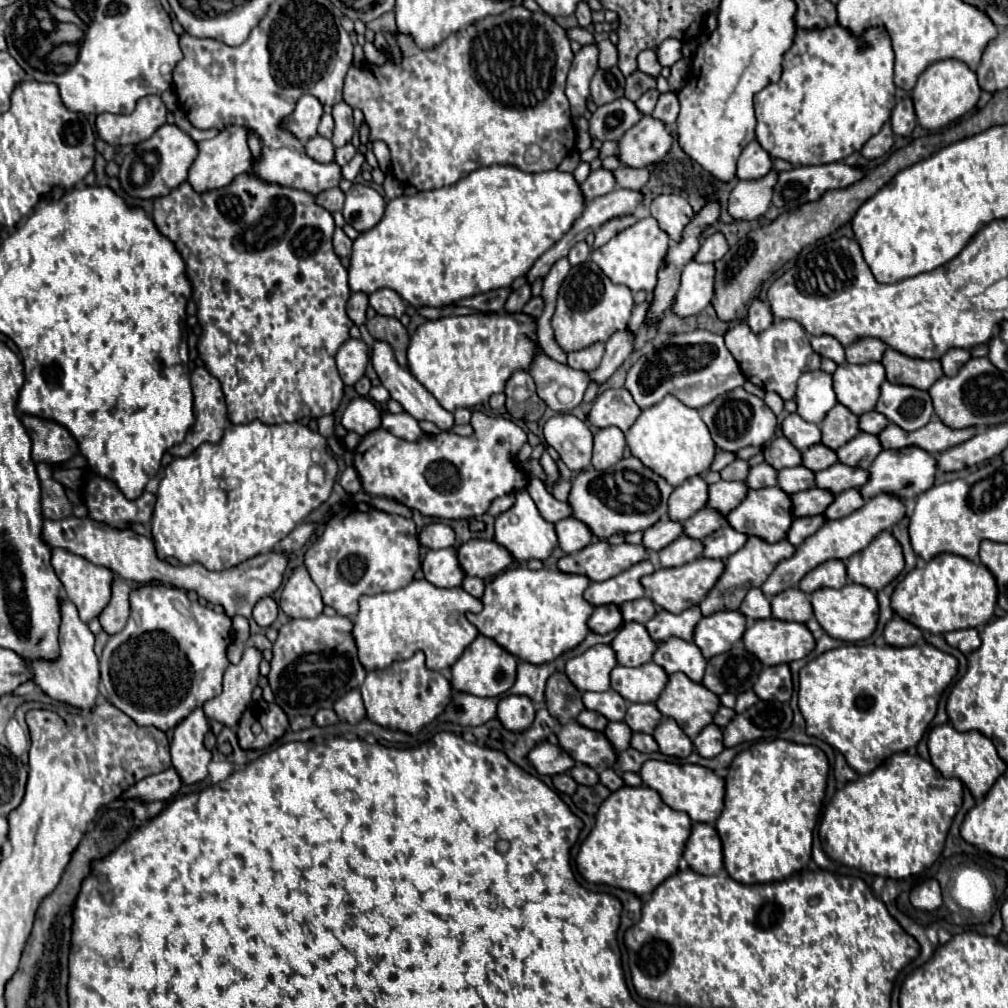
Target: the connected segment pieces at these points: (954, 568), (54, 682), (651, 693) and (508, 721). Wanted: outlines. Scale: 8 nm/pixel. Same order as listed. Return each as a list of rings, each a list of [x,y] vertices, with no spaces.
[[[939,554],[931,562],[927,562],[925,568],[915,568],[897,584],[891,596],[891,608],[895,610],[895,614],[933,634],[983,626],[993,618],[995,606],[995,576],[987,566],[975,564],[957,554]]]
[[[67,598],[61,600],[61,630],[59,630],[59,660],[55,662],[35,662],[33,682],[53,700],[71,704],[79,710],[93,710],[99,696],[99,662],[93,652],[93,634],[85,622],[79,620],[77,608]]]
[[[655,662],[637,668],[615,666],[611,672],[611,688],[629,702],[655,702],[667,680],[669,674]]]
[[[503,696],[497,706],[497,716],[507,730],[521,732],[533,724],[535,704],[525,696]]]

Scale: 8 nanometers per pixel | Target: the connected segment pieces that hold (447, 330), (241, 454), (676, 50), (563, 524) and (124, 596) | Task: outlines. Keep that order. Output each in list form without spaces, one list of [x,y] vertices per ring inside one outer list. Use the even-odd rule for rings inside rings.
[[[491,312],[491,314],[467,314],[439,320],[427,320],[411,336],[407,350],[409,372],[437,398],[437,402],[453,412],[455,408],[473,408],[489,400],[491,394],[503,392],[505,382],[515,370],[529,370],[537,356],[537,320],[523,312]]]
[[[253,420],[249,424],[231,424],[221,442],[217,444],[201,444],[195,452],[191,452],[189,456],[185,458],[175,458],[169,466],[165,466],[165,474],[159,482],[159,490],[157,490],[157,502],[155,502],[155,510],[153,510],[153,518],[151,518],[151,534],[153,534],[153,542],[155,542],[155,552],[161,560],[167,560],[167,558],[177,558],[181,564],[193,564],[193,562],[201,562],[207,570],[223,570],[223,568],[231,568],[231,566],[237,566],[257,554],[265,554],[269,552],[279,540],[283,540],[297,524],[301,524],[311,510],[315,510],[317,506],[321,506],[329,494],[331,494],[331,488],[333,488],[333,482],[335,482],[335,476],[337,476],[337,462],[335,458],[327,452],[327,440],[319,434],[319,432],[313,432],[309,430],[307,426],[299,424],[299,422],[293,422],[293,424],[263,424],[259,420]],[[311,466],[321,466],[325,470],[325,484],[323,486],[317,486],[317,484],[311,484],[307,480],[307,472]]]
[[[669,38],[669,40],[665,40],[657,50],[655,50],[655,54],[657,54],[657,58],[659,58],[659,64],[665,68],[669,68],[669,66],[673,66],[679,58],[681,58],[681,42],[679,40],[675,40],[675,38]]]
[[[563,518],[561,522],[557,522],[555,532],[557,532],[559,548],[565,554],[579,552],[593,540],[593,536],[589,534],[589,528],[583,522],[577,522],[575,518]]]
[[[115,578],[111,602],[101,612],[99,622],[101,622],[103,630],[109,636],[113,636],[113,634],[119,634],[125,628],[127,618],[129,618],[129,586],[121,578]]]

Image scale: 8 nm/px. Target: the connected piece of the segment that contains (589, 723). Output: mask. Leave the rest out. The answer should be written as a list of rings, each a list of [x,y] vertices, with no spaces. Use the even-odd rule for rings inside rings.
[[[583,710],[579,716],[577,716],[577,722],[579,724],[583,724],[585,728],[591,728],[591,730],[605,730],[605,726],[607,726],[607,718],[605,716],[601,716],[601,714],[597,714],[597,712],[593,712],[593,710]]]

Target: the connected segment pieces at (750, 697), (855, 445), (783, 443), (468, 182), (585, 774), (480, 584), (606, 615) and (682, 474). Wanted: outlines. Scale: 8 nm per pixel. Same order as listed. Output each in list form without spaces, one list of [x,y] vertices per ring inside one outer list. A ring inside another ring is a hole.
[[[747,690],[745,694],[741,694],[741,696],[737,698],[737,704],[735,704],[735,708],[733,708],[733,710],[735,710],[737,714],[741,714],[741,712],[745,712],[749,706],[753,706],[757,700],[759,700],[759,698],[757,698],[757,694],[755,694],[753,690]]]
[[[857,434],[853,440],[849,440],[845,446],[837,448],[837,460],[841,464],[847,464],[851,468],[855,466],[867,466],[869,462],[873,462],[873,458],[881,452],[881,444],[877,442],[877,436],[873,434]]]
[[[783,436],[771,440],[765,446],[763,456],[765,456],[765,462],[769,466],[773,466],[775,470],[783,470],[783,468],[791,468],[791,466],[801,464],[801,452]]]
[[[487,166],[487,168],[479,168],[475,172],[471,172],[469,176],[465,176],[463,180],[459,180],[457,184],[449,186],[449,188],[437,188],[437,190],[429,190],[429,192],[417,192],[413,196],[399,196],[387,202],[385,206],[385,214],[381,218],[381,222],[377,226],[373,226],[371,230],[359,232],[359,236],[353,240],[353,252],[351,252],[351,264],[347,268],[349,272],[349,288],[351,292],[363,292],[363,294],[373,294],[381,288],[391,288],[395,290],[405,302],[409,302],[411,306],[445,306],[445,304],[453,304],[459,302],[463,298],[481,294],[481,292],[489,292],[489,290],[497,290],[503,286],[511,286],[515,278],[527,274],[527,270],[535,264],[535,260],[549,250],[569,228],[571,224],[581,216],[583,212],[583,198],[581,198],[581,190],[579,184],[575,182],[575,178],[567,172],[559,172],[559,170],[549,170],[549,172],[539,172],[539,174],[527,174],[521,172],[515,166]]]
[[[575,764],[575,766],[573,766],[573,770],[569,770],[569,774],[575,778],[575,782],[577,782],[577,784],[595,786],[595,784],[599,782],[599,774],[597,774],[593,768],[585,766],[585,764]]]
[[[465,576],[465,580],[463,580],[461,588],[463,588],[467,594],[471,594],[471,596],[475,596],[475,598],[481,598],[481,594],[483,594],[483,588],[485,588],[485,582],[483,582],[483,580],[479,580],[479,578]]]
[[[597,606],[587,622],[589,630],[595,634],[609,634],[621,626],[621,612],[617,606]]]
[[[665,396],[659,404],[643,410],[637,422],[625,434],[625,440],[631,450],[631,456],[639,458],[647,468],[665,478],[673,488],[681,486],[681,482],[691,476],[705,474],[715,456],[709,428],[701,420],[699,412],[687,408],[675,396]]]

